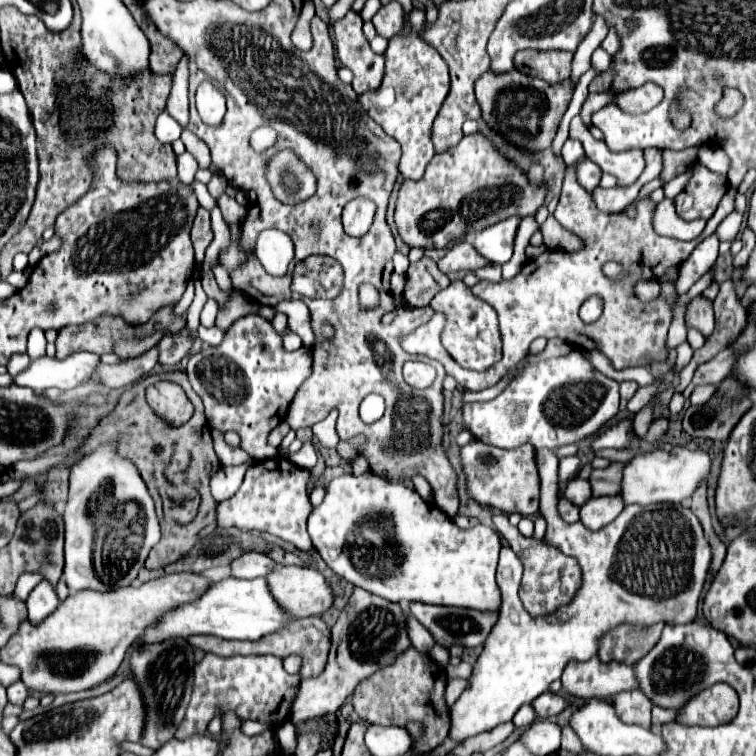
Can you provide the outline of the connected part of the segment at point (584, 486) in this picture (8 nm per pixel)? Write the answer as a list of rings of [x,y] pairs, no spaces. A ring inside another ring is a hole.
[[[572,478],[564,490],[564,498],[570,500],[574,506],[582,506],[592,498],[592,488],[588,480],[582,478]]]

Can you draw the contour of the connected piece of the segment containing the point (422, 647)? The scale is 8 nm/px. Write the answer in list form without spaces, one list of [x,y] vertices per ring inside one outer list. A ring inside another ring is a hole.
[[[408,614],[408,636],[412,638],[412,646],[420,654],[428,654],[436,644],[432,634],[428,634],[428,630],[420,626],[420,622],[416,622],[416,618],[412,618],[410,614]]]

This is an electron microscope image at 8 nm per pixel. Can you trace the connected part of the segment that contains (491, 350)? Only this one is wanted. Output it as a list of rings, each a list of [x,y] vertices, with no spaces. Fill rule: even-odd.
[[[454,280],[446,290],[438,292],[432,298],[430,306],[434,308],[434,312],[446,314],[446,326],[442,330],[442,344],[446,352],[462,368],[484,372],[500,362],[502,336],[500,336],[500,326],[498,326],[498,314],[492,306],[488,306],[488,302],[476,298],[462,280]]]

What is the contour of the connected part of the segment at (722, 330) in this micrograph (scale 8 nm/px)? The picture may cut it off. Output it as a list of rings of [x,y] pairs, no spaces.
[[[728,278],[726,282],[722,282],[720,292],[714,300],[714,312],[716,312],[714,336],[706,340],[706,344],[700,348],[700,352],[698,350],[694,352],[690,364],[680,372],[678,386],[672,386],[662,392],[656,402],[657,405],[668,405],[675,393],[684,392],[684,388],[690,384],[692,374],[698,368],[698,364],[712,360],[720,350],[724,350],[726,346],[730,346],[730,342],[736,340],[736,334],[740,334],[740,330],[744,328],[744,322],[746,322],[744,310],[746,308],[742,306],[742,302],[736,294],[736,280]]]

